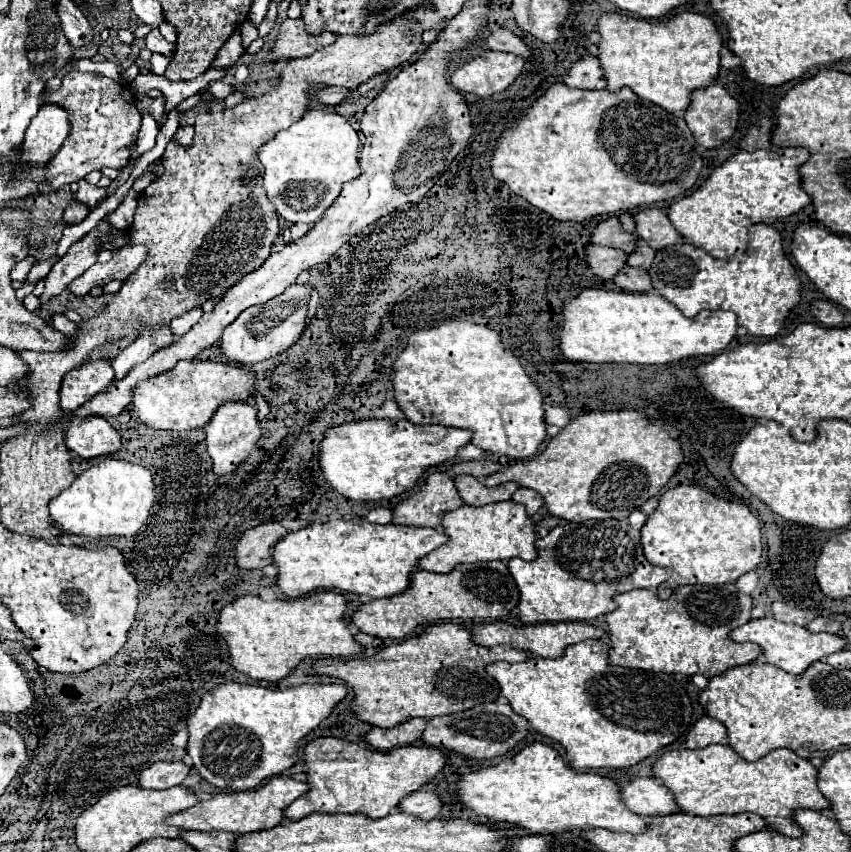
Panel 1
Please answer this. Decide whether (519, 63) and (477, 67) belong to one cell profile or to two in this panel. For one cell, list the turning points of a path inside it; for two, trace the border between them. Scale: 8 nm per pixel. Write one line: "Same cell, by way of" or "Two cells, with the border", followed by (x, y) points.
Same cell, by way of (499, 70)

